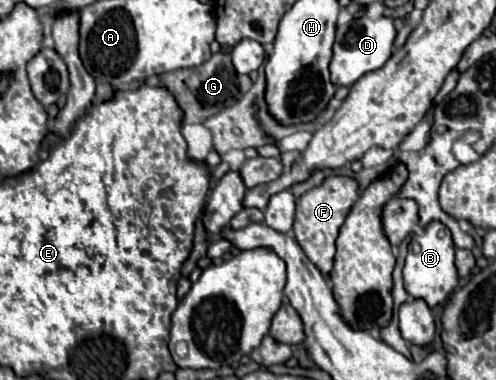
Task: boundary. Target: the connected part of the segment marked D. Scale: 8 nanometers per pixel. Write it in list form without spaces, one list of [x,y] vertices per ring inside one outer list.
[[[362,16],[362,18],[354,18],[346,26],[338,26],[336,42],[334,42],[334,56],[330,62],[332,84],[334,86],[352,86],[366,72],[372,72],[384,66],[384,62],[392,54],[394,38],[396,38],[396,26],[394,26],[394,20],[388,16],[380,16],[378,20]]]

